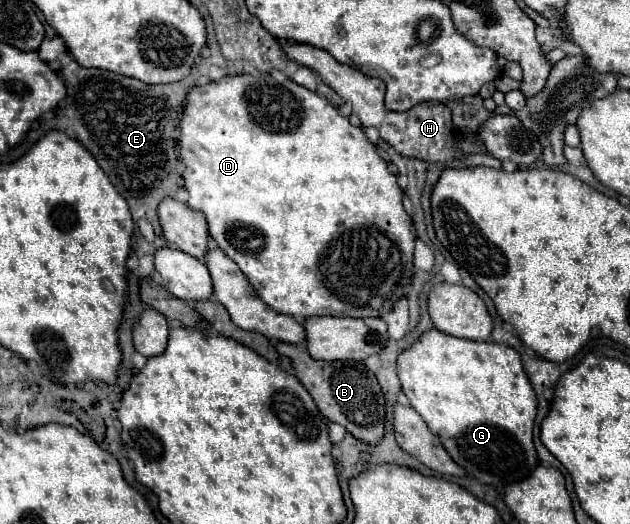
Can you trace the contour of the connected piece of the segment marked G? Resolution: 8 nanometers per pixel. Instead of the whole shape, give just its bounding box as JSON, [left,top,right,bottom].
[397,329,537,487]

